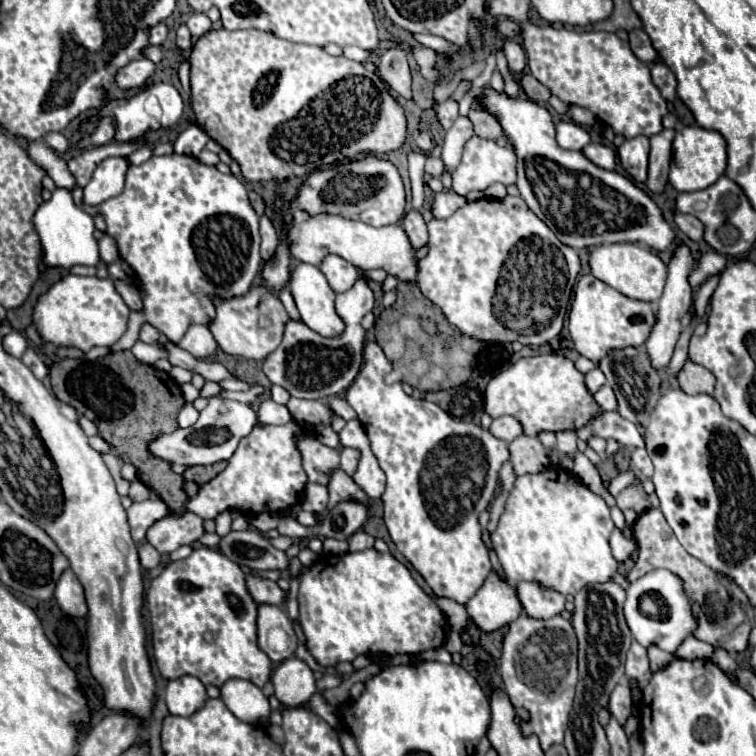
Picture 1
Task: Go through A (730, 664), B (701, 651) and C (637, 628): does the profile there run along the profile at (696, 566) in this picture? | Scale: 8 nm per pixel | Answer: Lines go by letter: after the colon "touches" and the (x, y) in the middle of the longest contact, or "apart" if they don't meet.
A: touches (725, 650)
B: touches (704, 641)
C: touches (684, 588)

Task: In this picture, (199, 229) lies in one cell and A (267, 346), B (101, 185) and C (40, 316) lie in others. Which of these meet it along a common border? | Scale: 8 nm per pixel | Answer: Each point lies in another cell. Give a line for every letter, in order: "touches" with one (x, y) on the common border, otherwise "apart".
A: touches (230, 298)
B: touches (107, 198)
C: touches (124, 331)

